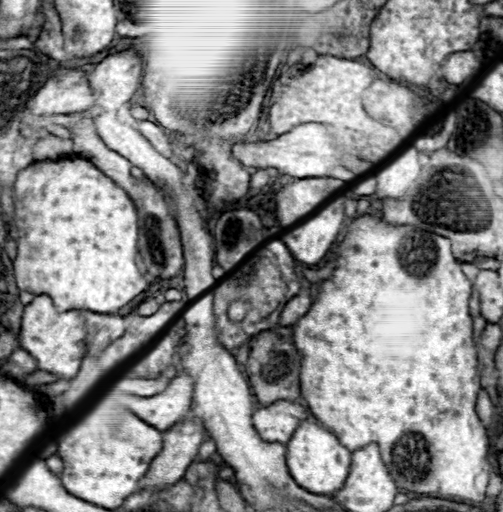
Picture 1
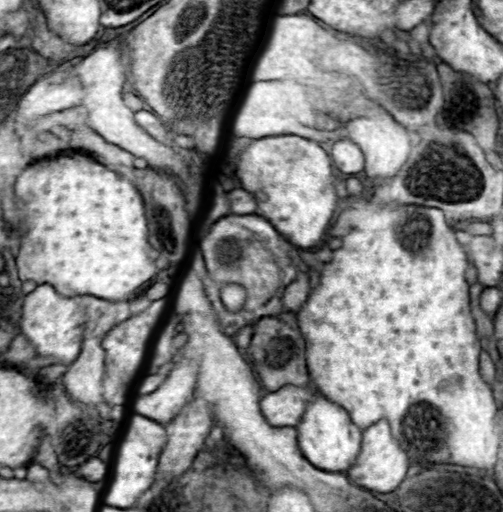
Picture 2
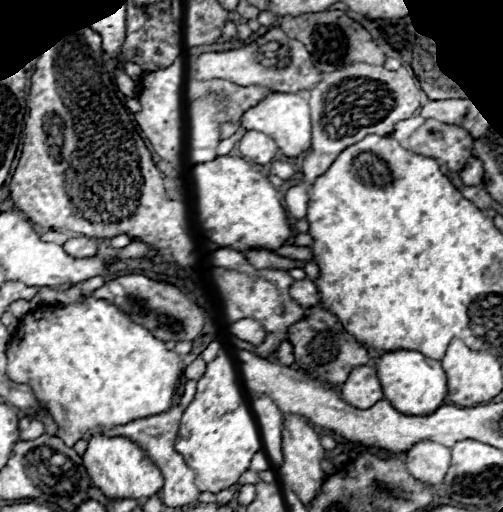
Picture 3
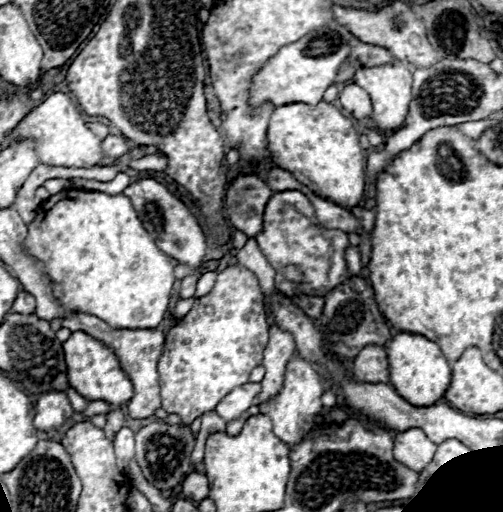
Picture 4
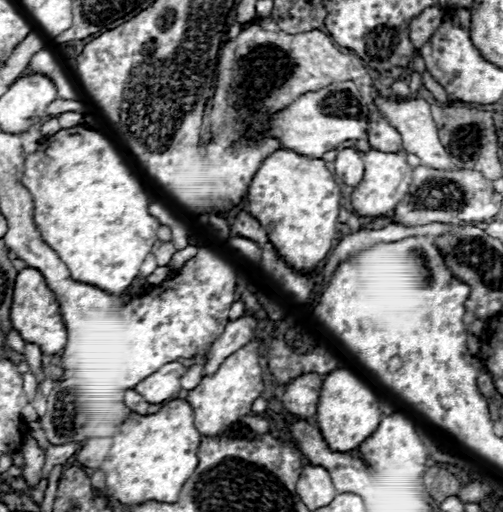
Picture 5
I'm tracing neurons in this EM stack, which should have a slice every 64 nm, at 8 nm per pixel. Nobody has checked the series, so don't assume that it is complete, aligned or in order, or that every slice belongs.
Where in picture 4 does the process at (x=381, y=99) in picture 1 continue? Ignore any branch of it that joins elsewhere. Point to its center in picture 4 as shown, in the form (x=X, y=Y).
(x=394, y=26)

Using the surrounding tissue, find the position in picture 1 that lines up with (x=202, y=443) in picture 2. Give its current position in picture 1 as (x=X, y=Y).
(x=196, y=453)

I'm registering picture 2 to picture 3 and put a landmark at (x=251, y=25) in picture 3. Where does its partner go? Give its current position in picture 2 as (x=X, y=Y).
(x=414, y=52)

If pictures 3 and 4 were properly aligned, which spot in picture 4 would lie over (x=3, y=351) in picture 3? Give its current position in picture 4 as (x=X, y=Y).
(x=24, y=220)

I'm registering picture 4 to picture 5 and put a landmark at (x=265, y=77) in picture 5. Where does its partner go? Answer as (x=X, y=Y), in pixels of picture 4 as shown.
(x=245, y=42)

